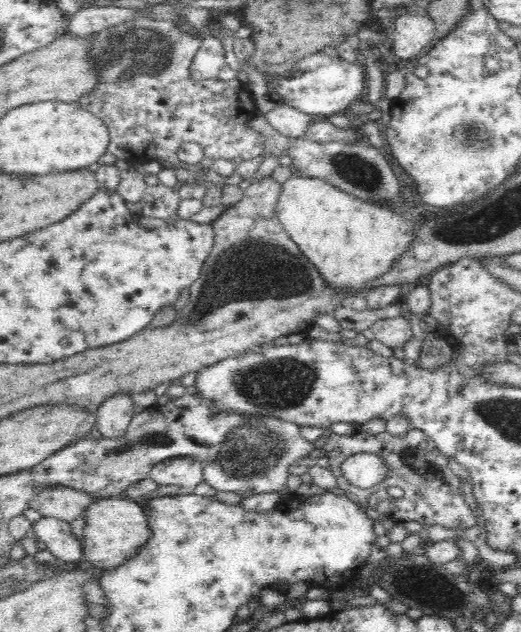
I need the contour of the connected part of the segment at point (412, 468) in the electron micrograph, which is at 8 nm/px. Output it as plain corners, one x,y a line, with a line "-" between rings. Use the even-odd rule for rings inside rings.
409,425
407,434
404,437
393,437
391,433
385,431
379,435
371,435
371,433
360,432
348,437
345,435
336,435
331,432
326,432
317,443
325,456
330,459
330,470
335,474
337,485
344,489
348,495
352,496
355,501
360,504
360,507
377,516
390,518
395,523
403,520
419,521
421,524
443,525
443,527
451,527
460,531
460,536
469,537
469,533
475,529
477,518
473,515
471,508
465,502
463,496
463,484
461,478
451,472
449,465
449,458
439,451
439,448
433,445
433,441
426,436
421,429
414,429
-
356,453
375,453
379,455
381,460
390,470
390,474
383,478
377,485
373,485
369,489
363,489
355,485
351,485
347,479
344,478
341,464
352,455
-
389,487
400,487
404,491
403,497
393,499
387,494

